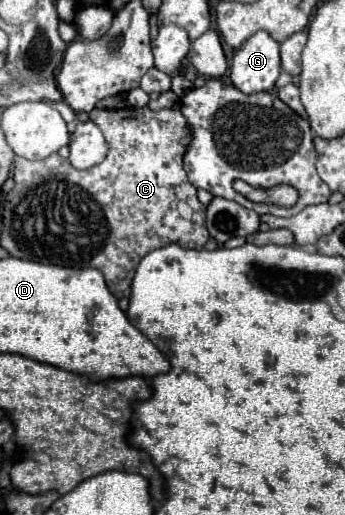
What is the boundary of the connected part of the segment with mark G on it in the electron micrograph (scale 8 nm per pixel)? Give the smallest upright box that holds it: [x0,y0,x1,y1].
[231,31,279,95]

